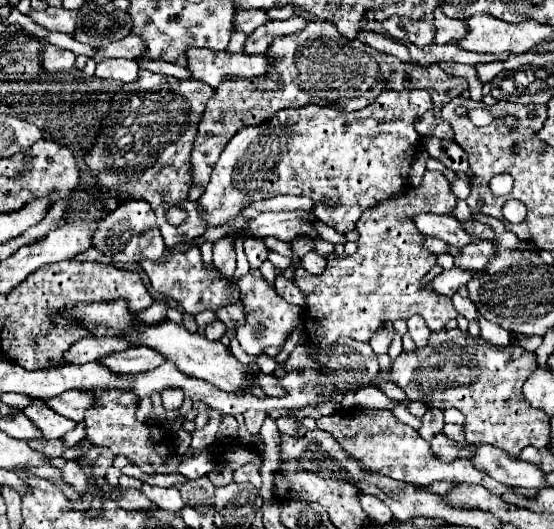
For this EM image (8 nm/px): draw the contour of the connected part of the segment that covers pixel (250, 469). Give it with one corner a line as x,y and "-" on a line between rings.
246,464
242,466
238,472
234,472
234,480
236,482
250,482
256,488
262,486
262,478
260,478
260,470
256,464

